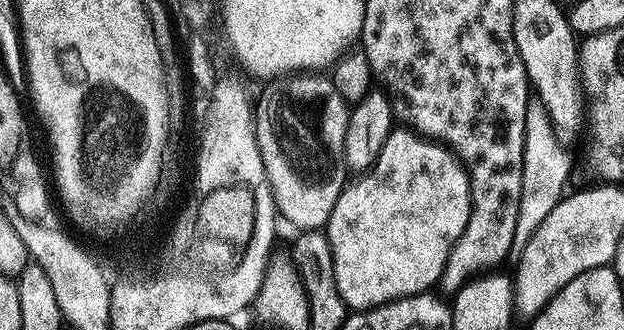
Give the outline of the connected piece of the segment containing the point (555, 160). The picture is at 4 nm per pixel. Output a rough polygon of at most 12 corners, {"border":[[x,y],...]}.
{"border":[[529,95],[522,195],[507,257],[565,195],[572,160]]}

